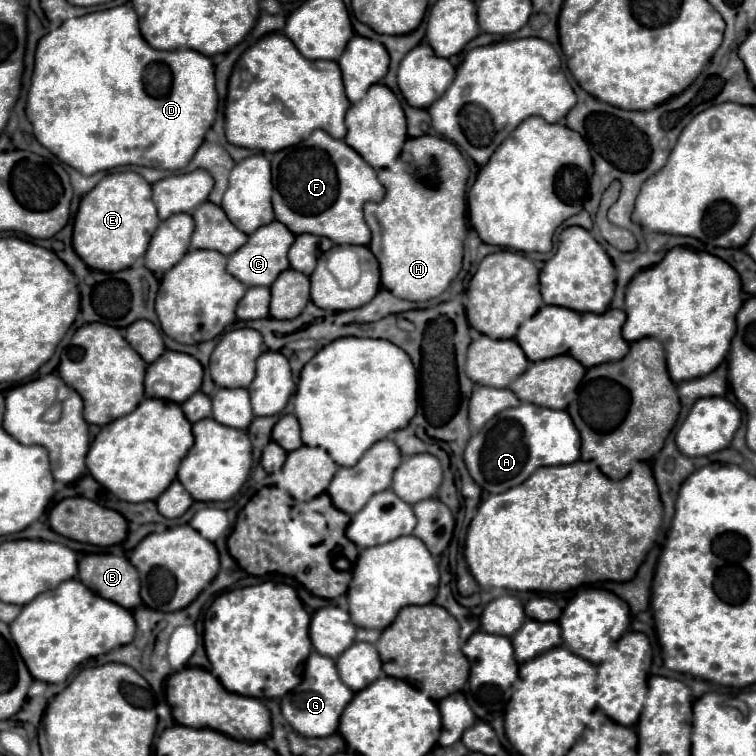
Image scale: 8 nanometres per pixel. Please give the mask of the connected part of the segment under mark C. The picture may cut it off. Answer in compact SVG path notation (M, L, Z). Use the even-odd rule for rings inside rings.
M273 220L271 224L265 224L253 234L249 234L247 244L227 258L227 272L237 280L241 280L245 286L271 286L275 278L289 268L287 252L293 240L295 234L289 232L289 228L285 228L285 224L281 224L279 220Z

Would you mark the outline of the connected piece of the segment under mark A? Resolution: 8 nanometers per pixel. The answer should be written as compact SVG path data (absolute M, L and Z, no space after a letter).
M535 404L507 408L491 418L465 448L465 466L487 494L501 494L523 484L541 466L571 464L579 458L579 432L565 410L551 410Z

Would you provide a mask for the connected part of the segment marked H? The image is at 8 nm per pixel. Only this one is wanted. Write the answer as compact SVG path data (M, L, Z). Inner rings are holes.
M419 136L409 138L403 146L399 160L391 168L379 170L379 180L387 194L381 202L365 204L365 222L371 228L373 240L369 250L379 260L381 286L403 300L423 302L439 296L451 280L459 274L463 262L463 240L465 240L465 188L469 178L469 166L457 146L445 138Z

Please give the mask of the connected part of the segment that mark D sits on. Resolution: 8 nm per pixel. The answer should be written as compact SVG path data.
M123 4L123 6L115 6L115 8L107 8L107 10L99 10L99 12L79 16L79 18L65 20L59 28L45 34L37 46L35 72L33 72L33 82L31 82L27 108L25 108L27 118L33 124L33 134L39 140L39 144L43 144L61 162L69 164L71 168L79 170L85 176L91 176L99 170L127 166L127 164L151 166L151 168L163 168L163 170L185 168L189 164L189 160L193 158L193 152L205 140L205 132L211 128L211 124L215 120L215 110L217 110L217 90L215 90L215 74L213 74L211 60L197 50L155 50L153 46L149 46L139 32L137 14L131 4Z

